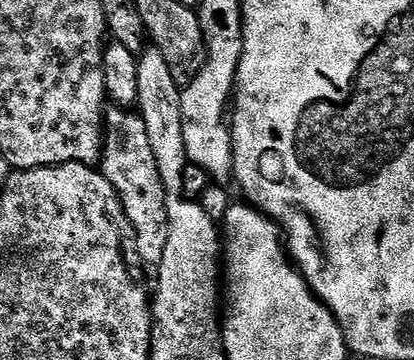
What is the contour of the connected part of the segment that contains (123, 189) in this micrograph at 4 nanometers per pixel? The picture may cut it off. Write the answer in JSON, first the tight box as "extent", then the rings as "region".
{"extent":[98,105,169,269],"region":[[[117,105],[105,110],[98,170],[116,190],[130,221],[132,235],[136,238],[136,259],[152,269],[159,269],[162,253],[166,249],[169,197],[164,192],[164,182],[158,173],[158,161],[154,161],[154,149],[146,134],[143,115]]]}

